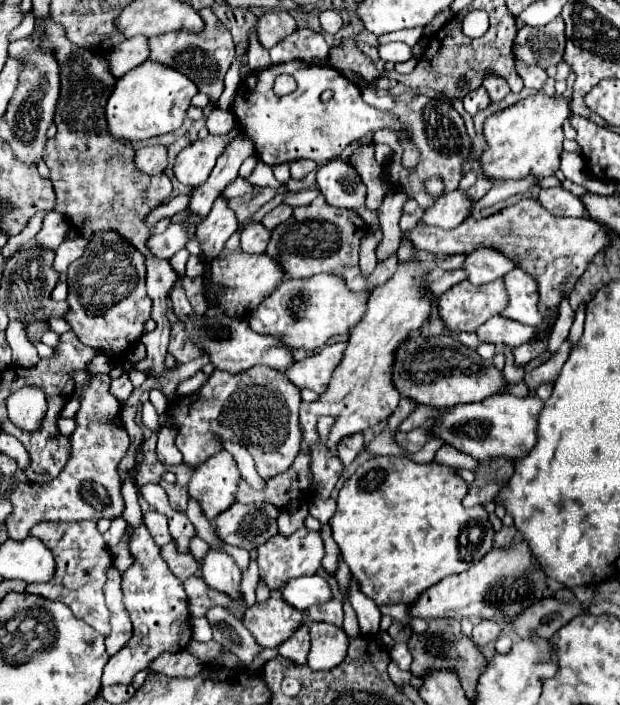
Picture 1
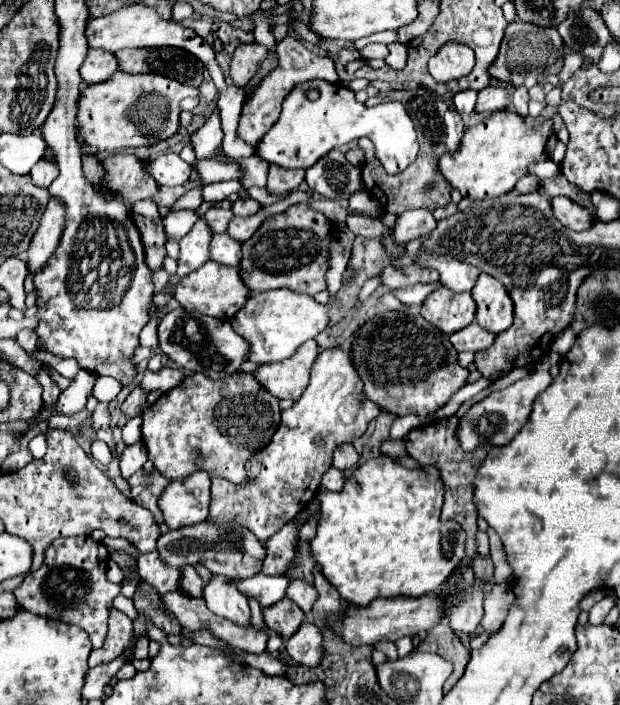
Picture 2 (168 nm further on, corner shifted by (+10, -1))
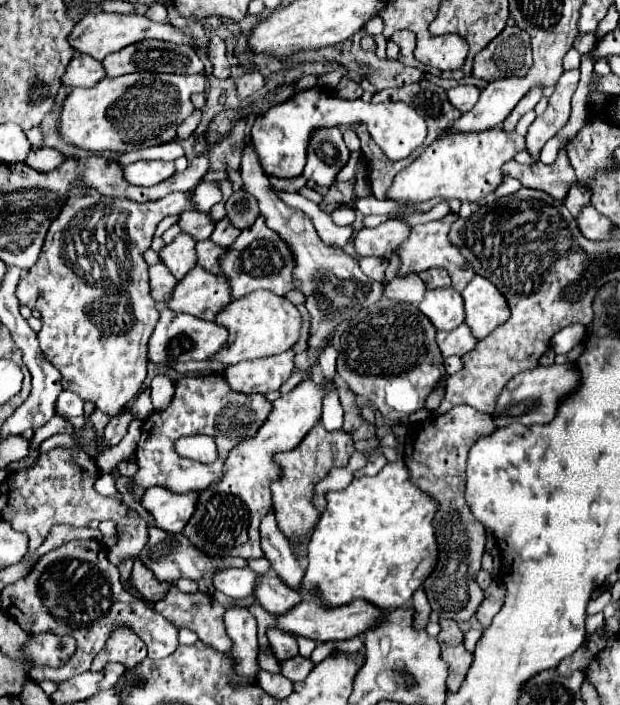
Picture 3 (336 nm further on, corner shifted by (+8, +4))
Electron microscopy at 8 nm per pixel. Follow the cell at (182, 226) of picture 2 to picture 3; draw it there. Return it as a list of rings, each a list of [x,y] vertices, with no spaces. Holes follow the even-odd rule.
[[[202,181],[202,183],[194,189],[192,199],[194,199],[198,211],[206,213],[206,211],[210,211],[212,205],[216,205],[216,203],[222,201],[222,191],[220,191],[218,183],[206,183],[206,181]]]

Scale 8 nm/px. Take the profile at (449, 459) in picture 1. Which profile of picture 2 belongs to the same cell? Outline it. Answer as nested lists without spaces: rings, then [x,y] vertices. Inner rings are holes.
[[[385,440],[381,445],[381,452],[390,458],[397,458],[406,455],[406,451],[402,448],[403,440]]]

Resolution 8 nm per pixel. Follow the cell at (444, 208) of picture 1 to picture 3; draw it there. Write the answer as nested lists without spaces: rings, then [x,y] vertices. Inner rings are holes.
[[[388,219],[374,229],[360,229],[354,235],[354,251],[360,257],[390,257],[390,251],[406,239],[408,231],[410,225],[396,219]]]

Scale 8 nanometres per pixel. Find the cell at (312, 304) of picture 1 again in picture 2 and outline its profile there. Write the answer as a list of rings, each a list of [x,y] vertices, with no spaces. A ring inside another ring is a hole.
[[[278,288],[268,292],[254,292],[246,306],[230,320],[232,328],[250,342],[252,362],[272,364],[290,358],[306,340],[316,338],[330,322],[330,304],[320,304],[314,296]]]

